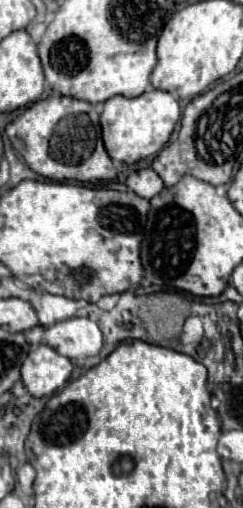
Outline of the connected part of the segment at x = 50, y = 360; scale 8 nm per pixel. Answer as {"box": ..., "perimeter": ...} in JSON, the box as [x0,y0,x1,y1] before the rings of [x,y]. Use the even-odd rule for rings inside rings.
{"box":[21,345,73,397],"perimeter":[[[39,345],[29,351],[21,367],[21,379],[25,389],[33,397],[53,395],[61,389],[73,371],[73,365],[67,357],[59,355],[47,345]]]}

